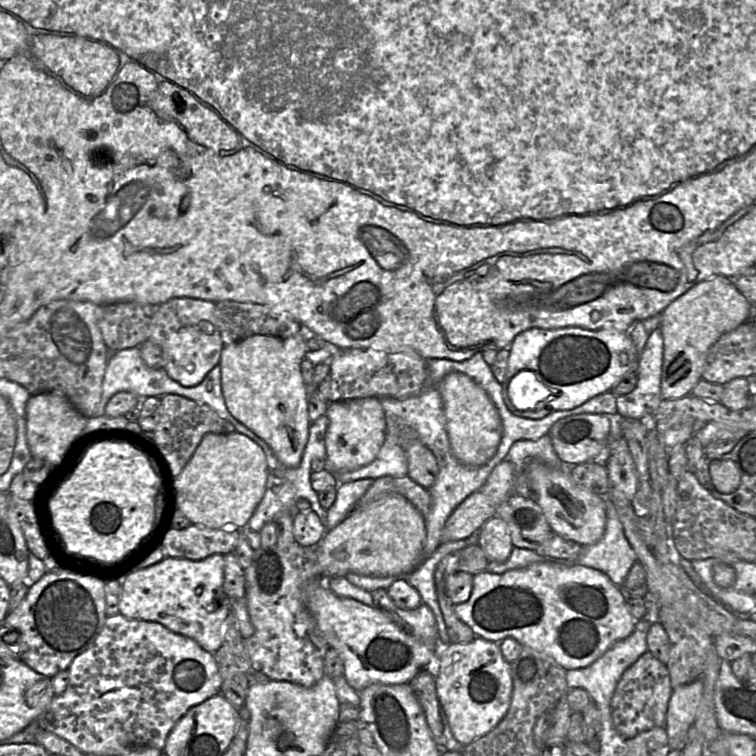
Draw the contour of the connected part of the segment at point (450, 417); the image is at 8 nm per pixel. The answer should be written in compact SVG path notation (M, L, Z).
M451 372L438 384L446 415L446 428L454 456L463 464L479 467L496 454L503 434L503 425L497 408L487 392L469 376Z

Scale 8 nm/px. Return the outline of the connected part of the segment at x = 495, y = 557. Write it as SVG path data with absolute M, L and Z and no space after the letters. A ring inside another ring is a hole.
M498 515L483 525L478 531L477 540L488 562L506 561L514 548L508 526Z

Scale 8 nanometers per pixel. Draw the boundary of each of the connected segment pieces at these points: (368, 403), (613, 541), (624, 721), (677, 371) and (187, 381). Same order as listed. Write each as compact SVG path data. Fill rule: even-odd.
M367 397L329 402L325 415L329 419L325 437L325 470L331 473L350 471L365 466L376 458L386 437L386 418L381 399Z
M603 497L603 499L606 511L606 527L603 537L595 544L583 546L575 560L558 562L596 569L621 588L637 556L625 537L624 528L618 519L614 503L608 497Z
M649 651L625 670L611 699L614 726L625 739L633 738L654 727L664 727L672 694L669 671Z
M717 276L697 283L662 311L659 326L664 342L662 399L680 399L691 393L702 379L709 349L722 335L748 321L752 306L736 289L732 279Z
M173 298L159 306L149 328L149 341L156 343L164 358L162 369L182 386L198 385L217 365L224 344L215 317L215 303L195 298Z

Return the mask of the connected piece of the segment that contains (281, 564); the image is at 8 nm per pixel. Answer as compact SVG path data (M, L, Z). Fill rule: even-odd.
M294 542L288 548L281 548L276 544L269 548L260 547L254 551L251 564L245 570L245 578L248 612L254 627L253 634L245 639L245 650L252 671L262 672L270 680L288 681L304 687L313 686L324 675L324 657L329 650L301 595L305 583L320 578L317 544L303 547Z

